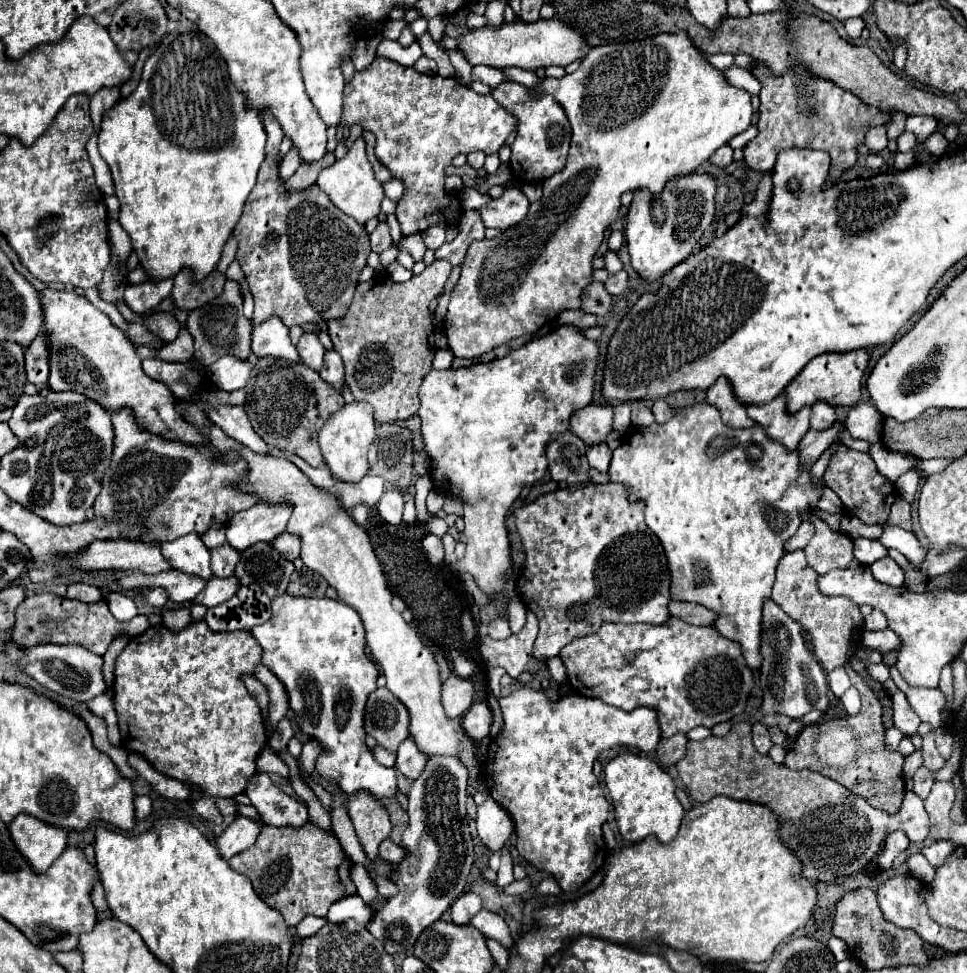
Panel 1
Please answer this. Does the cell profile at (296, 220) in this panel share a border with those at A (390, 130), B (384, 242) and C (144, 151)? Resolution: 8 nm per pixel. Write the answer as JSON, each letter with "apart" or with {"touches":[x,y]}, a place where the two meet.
{"A":"apart","B":{"touches":[370,243]},"C":{"touches":[257,172]}}

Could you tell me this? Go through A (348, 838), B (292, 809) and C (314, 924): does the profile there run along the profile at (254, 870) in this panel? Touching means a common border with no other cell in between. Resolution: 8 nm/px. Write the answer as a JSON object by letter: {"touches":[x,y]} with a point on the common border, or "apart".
{"A":{"touches":[342,848]},"B":{"touches":[285,825]},"C":{"touches":[310,914]}}

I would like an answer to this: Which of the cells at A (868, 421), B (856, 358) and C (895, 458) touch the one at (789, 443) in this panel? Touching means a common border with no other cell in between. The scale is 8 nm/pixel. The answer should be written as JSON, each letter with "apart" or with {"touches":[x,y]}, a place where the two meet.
{"A":"apart","B":{"touches":[791,412]},"C":"apart"}

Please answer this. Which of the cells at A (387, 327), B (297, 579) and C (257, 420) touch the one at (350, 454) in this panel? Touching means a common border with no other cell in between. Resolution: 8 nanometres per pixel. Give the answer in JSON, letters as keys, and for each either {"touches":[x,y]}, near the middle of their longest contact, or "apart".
{"A":{"touches":[371,408]},"B":"apart","C":{"touches":[318,434]}}

